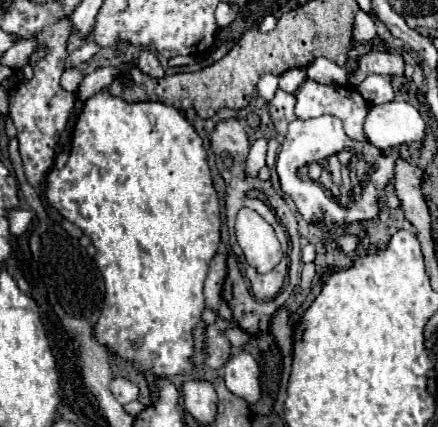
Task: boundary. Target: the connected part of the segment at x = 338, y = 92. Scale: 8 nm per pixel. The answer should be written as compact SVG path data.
M306 78L300 84L300 88L298 88L298 96L296 96L296 116L300 120L302 120L302 116L332 114L332 116L336 116L336 118L342 120L348 138L354 140L354 142L368 142L366 132L364 132L364 120L368 116L368 110L370 110L370 104L362 98L362 94L354 86L324 86L324 84L318 84L318 82Z

